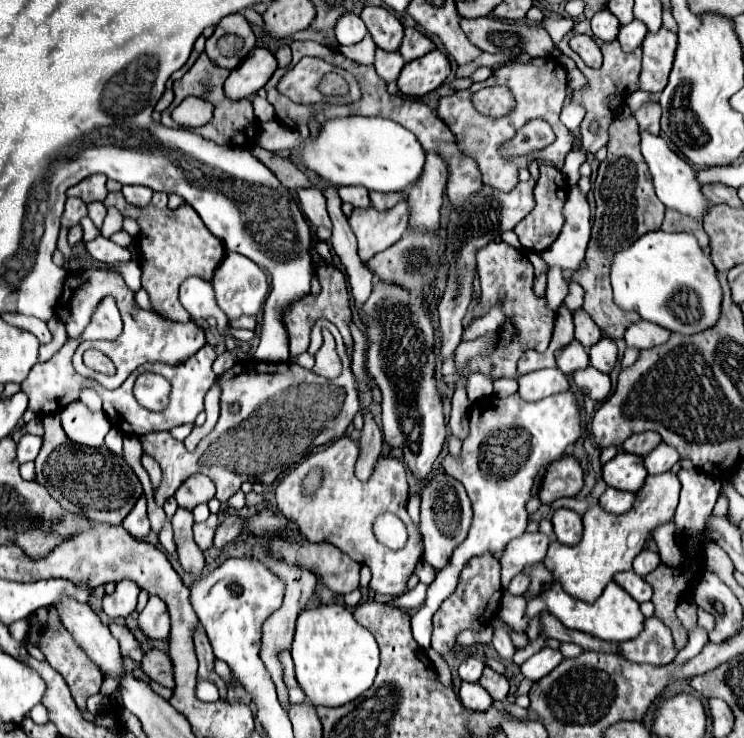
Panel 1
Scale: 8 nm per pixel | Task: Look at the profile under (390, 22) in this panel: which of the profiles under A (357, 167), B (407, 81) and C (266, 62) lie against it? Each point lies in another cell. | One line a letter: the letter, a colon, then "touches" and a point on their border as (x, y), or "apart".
A: apart
B: apart
C: apart

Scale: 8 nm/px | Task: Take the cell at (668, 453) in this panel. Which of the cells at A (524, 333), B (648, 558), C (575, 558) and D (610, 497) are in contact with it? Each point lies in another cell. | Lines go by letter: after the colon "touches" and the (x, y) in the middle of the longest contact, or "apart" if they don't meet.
A: apart
B: apart
C: touches (658, 474)
D: apart

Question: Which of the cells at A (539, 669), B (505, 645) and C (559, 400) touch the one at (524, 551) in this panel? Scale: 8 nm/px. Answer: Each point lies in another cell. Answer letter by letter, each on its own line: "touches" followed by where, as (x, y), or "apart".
A: apart
B: apart
C: touches (510, 541)

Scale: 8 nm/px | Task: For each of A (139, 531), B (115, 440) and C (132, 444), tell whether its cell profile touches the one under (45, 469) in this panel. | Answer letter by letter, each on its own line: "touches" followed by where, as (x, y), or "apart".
A: touches (131, 510)
B: touches (111, 450)
C: touches (134, 473)

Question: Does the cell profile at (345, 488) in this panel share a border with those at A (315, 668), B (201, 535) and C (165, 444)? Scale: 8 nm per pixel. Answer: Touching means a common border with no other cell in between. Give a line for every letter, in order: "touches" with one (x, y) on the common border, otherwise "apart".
A: apart
B: apart
C: touches (305, 456)

